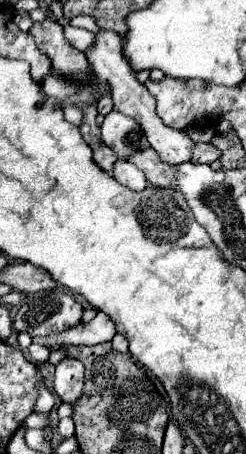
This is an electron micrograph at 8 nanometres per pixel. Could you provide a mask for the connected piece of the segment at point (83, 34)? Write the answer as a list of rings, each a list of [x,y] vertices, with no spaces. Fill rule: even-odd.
[[[68,25],[68,27],[64,29],[64,35],[66,35],[68,43],[70,43],[72,47],[76,47],[78,51],[82,51],[82,53],[86,53],[88,47],[94,45],[94,33],[90,33],[90,31],[86,31],[86,29],[78,29],[78,27]]]

